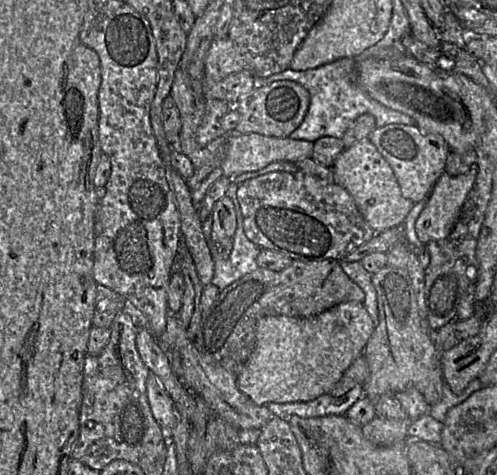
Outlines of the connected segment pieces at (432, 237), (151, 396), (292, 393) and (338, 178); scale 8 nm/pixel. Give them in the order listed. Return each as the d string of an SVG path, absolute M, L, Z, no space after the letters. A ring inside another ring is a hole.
M476 164L468 172L449 176L442 174L434 183L427 203L415 222L415 232L424 244L446 238L456 224L465 199L478 172Z
M150 371L146 380L146 394L153 417L163 435L171 435L177 420L174 404L158 377Z
M355 301L338 304L308 318L267 316L257 324L256 344L236 375L238 389L257 405L268 403L307 402L329 393L344 371L362 354L375 325L362 303Z
M369 139L344 149L330 168L334 182L352 196L358 211L376 233L399 228L414 206L402 196L391 166Z

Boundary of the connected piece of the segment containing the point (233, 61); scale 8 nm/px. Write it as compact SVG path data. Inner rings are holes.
M229 36L215 38L205 59L206 77L220 81L244 69L245 62L233 40Z

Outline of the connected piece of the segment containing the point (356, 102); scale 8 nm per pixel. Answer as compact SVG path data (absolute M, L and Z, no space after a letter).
M342 58L307 70L293 70L288 68L282 72L264 79L257 79L258 84L270 84L279 80L290 80L305 87L310 95L308 111L301 125L294 130L290 138L316 141L329 136L341 139L356 119L363 114L371 114L375 118L376 127L389 124L414 125L413 119L401 112L392 110L369 97L355 82L354 71L357 64L355 58Z

